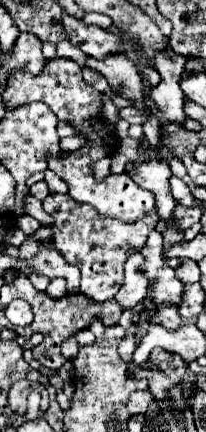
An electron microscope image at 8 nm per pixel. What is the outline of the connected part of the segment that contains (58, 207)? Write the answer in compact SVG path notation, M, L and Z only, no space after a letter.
M48 195L44 199L44 211L54 217L52 225L52 241L58 253L82 271L82 295L92 301L112 299L122 283L124 283L124 263L130 251L140 251L148 239L148 233L160 221L158 211L152 209L138 221L118 221L118 219L102 219L100 213L90 207L70 199L70 195Z

